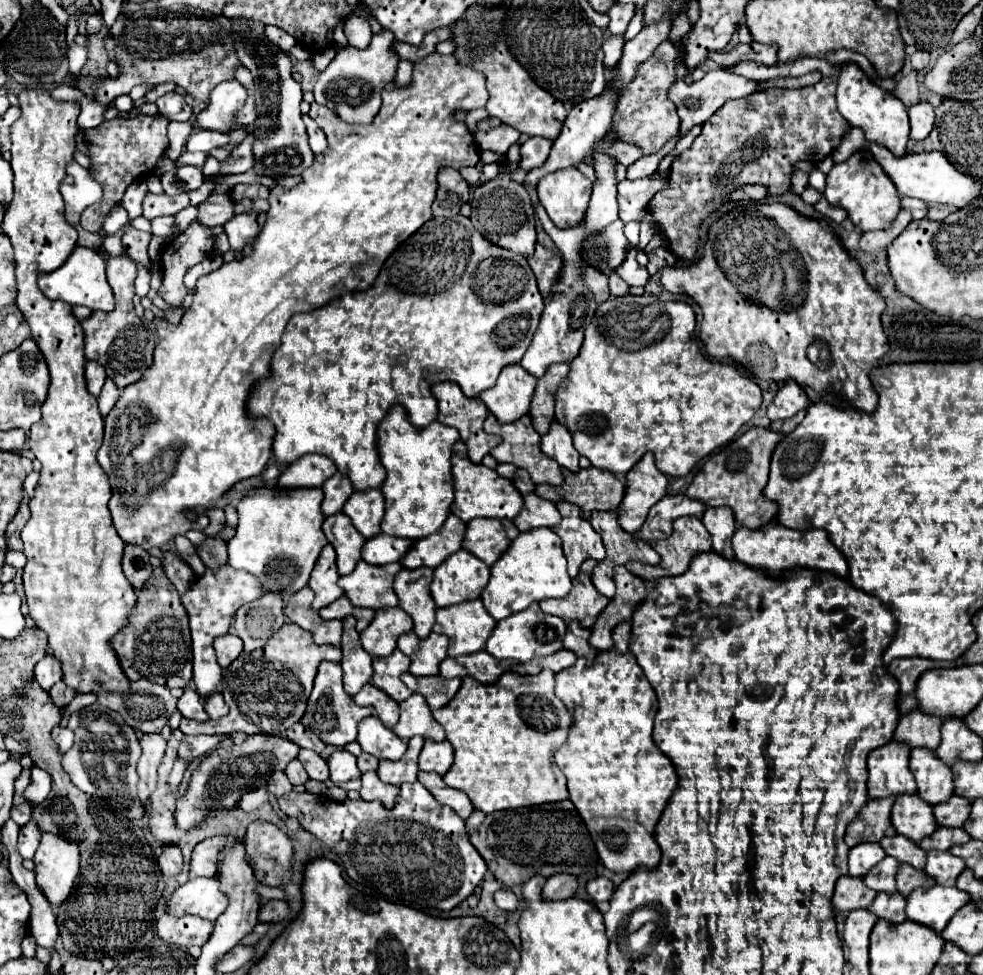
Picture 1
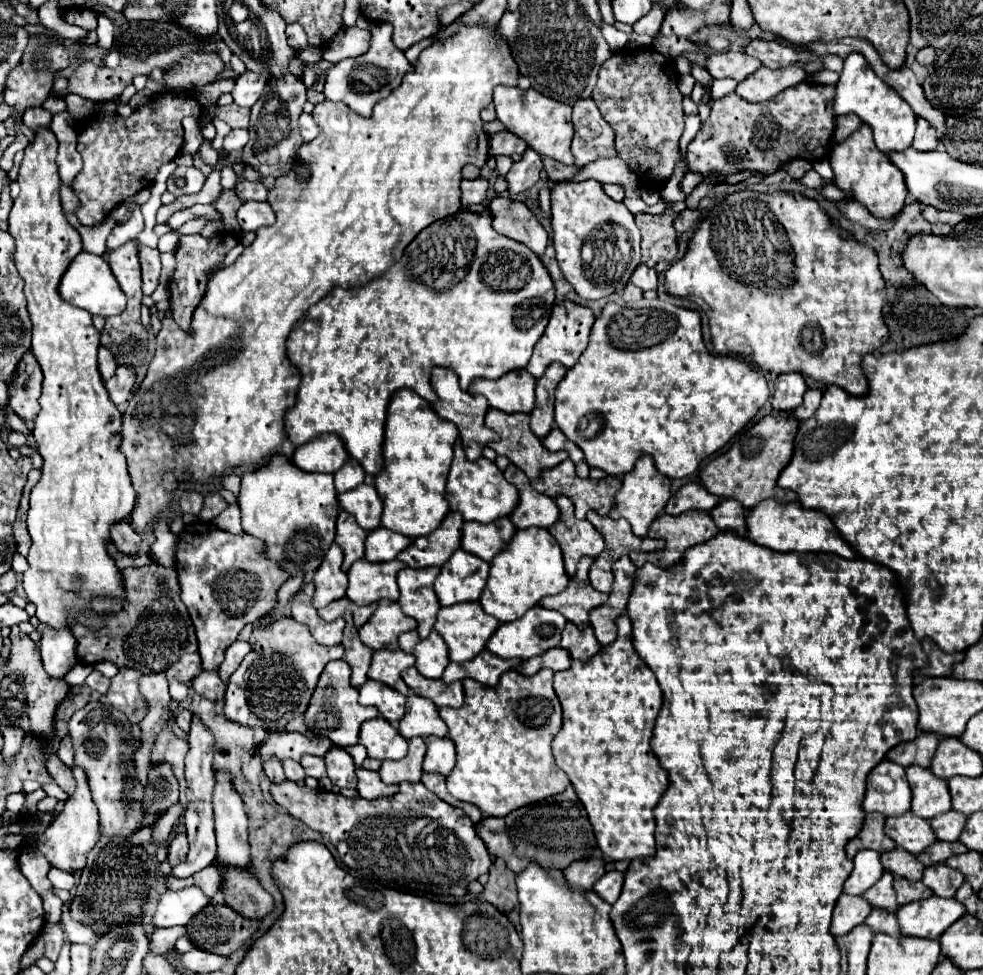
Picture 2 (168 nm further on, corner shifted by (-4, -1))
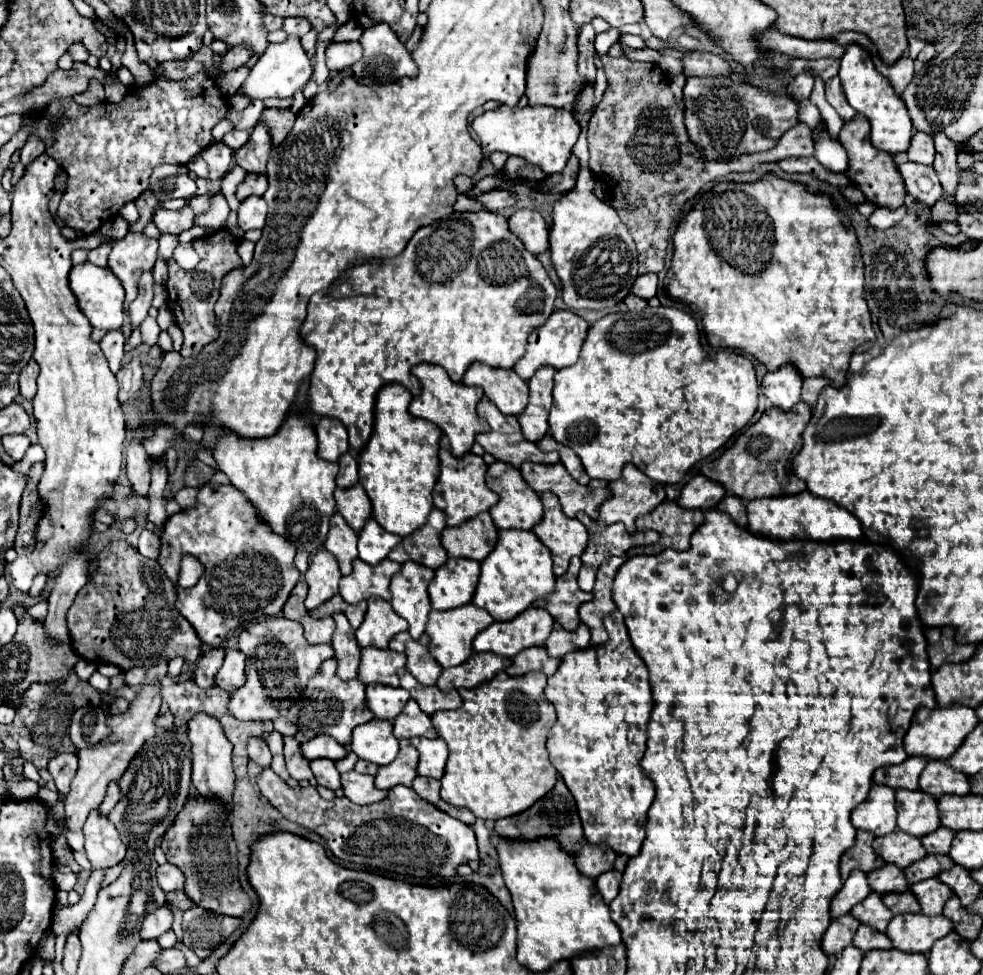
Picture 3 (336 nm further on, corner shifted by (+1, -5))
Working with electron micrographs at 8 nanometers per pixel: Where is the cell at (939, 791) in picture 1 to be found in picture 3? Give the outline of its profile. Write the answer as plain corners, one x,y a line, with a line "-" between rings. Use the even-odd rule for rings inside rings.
896,790
896,810
898,810
898,828
912,836
926,836
940,826
938,800
922,790

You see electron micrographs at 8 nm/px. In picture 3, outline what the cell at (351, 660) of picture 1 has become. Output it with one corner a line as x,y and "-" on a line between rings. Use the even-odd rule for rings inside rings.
342,612
332,616
336,620
336,632
332,636
332,648
338,660
338,676
342,680
354,680
358,676
360,666
360,646
354,638
354,628

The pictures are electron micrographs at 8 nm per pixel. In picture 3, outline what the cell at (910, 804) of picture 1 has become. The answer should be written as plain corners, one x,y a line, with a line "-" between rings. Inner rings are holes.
894,830
886,836
878,836
872,846
886,862
892,862
900,868
906,868
908,864
926,856
920,838
904,834
902,830

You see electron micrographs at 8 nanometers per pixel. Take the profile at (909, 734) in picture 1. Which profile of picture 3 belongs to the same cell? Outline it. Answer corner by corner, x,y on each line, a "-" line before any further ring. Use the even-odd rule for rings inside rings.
908,756
902,764
878,768
878,770
874,772
874,782
878,782
878,784
888,784
888,786
892,786
892,788
916,790
916,788
918,788
920,772
924,770
924,764
926,764
924,756

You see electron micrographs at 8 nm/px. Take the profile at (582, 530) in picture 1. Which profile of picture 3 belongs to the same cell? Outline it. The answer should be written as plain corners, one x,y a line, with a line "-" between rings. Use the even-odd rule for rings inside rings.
544,492
544,518
536,530
532,530
552,552
554,558
554,574
562,576
568,570
568,562
572,556
582,556
588,546
588,530
576,520
568,518
558,498
552,492

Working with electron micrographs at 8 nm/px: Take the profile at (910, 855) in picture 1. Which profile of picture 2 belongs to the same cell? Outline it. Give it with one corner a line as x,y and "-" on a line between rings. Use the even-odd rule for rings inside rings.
895,848
891,852
881,854
881,864
885,870
889,870
893,876
907,878
909,882
917,882
923,876
923,864
909,852

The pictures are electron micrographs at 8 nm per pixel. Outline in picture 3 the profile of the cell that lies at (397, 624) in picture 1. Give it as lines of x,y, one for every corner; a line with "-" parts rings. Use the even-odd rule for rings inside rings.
368,598
368,612
360,628
356,630
356,640
360,648
376,646
376,648
388,648
390,640
408,628
406,620
396,616
392,612
390,602
384,602
380,598

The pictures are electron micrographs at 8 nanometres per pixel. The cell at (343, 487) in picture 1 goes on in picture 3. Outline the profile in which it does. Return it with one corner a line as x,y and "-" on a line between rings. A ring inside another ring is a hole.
346,452
344,456
340,456
338,464
340,464
340,472
336,476
336,484
340,488
350,488
352,484
356,484
358,482
358,462
356,462
356,458
350,452

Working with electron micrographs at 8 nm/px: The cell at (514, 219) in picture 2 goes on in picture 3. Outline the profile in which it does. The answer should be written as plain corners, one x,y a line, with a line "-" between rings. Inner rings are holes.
516,210
508,218
510,232
524,242
532,254
542,254
548,248
548,230
544,218
532,210

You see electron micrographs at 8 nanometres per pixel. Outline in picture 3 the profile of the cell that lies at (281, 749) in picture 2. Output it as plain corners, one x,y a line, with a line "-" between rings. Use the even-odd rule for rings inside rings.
320,734
304,744
300,744
300,752
306,760
316,760
316,758
330,758
330,760
340,760
346,756
346,748
336,744
336,740
332,740
332,736
328,734

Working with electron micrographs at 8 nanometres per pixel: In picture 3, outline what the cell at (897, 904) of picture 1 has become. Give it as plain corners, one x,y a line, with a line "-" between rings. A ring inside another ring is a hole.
860,924
852,944
862,952
868,952
872,948
892,948
892,940
888,940
884,932
878,932
876,928
870,928
866,924

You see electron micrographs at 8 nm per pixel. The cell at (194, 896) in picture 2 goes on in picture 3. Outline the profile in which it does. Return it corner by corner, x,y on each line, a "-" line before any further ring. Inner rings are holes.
162,906
156,912
146,916
146,920
140,928
140,938
142,940
156,940
158,936
162,936
166,930
172,928
172,922
174,922
172,912
166,906

